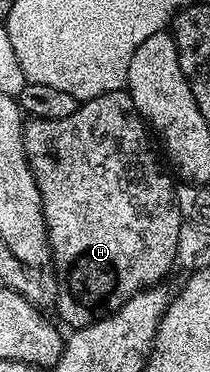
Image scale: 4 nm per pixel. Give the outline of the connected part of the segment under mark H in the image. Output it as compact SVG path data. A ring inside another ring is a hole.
M125 90L105 92L102 96L79 103L78 109L72 114L68 114L68 118L59 120L27 119L22 133L24 134L26 157L30 163L32 174L36 178L36 186L40 190L42 199L42 213L46 219L46 235L50 241L52 276L56 281L56 288L58 284L58 314L63 320L61 323L63 325L65 325L64 323L70 324L71 329L83 328L92 322L104 319L111 312L120 310L120 306L124 306L124 302L131 300L143 288L161 285L162 279L169 274L170 267L175 267L178 258L176 241L180 238L180 226L184 219L184 213L182 213L181 206L178 205L178 192L174 189L175 177L169 171L166 173L162 169L163 161L160 156L160 161L158 161L158 156L154 153L153 146L150 145L151 133L148 131L148 125L136 110L130 93Z

